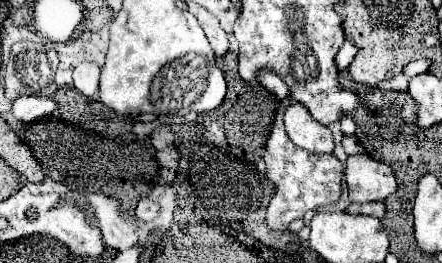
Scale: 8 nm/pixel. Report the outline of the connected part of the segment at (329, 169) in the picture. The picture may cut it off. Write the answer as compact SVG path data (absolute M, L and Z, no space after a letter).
M291 98L279 100L277 116L273 120L273 128L269 134L269 148L265 148L265 176L273 180L273 200L269 200L269 212L267 212L267 224L269 228L285 230L291 220L303 218L305 212L321 206L329 206L339 200L342 193L341 181L343 165L334 154L315 154L309 150L303 150L295 146L289 136L285 134L283 122L284 113L290 105Z

